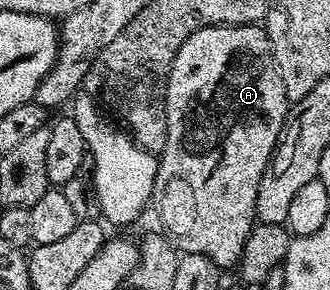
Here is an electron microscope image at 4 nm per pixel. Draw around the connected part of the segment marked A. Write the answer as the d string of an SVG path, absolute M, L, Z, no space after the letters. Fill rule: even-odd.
M262 24L258 25L210 25L201 31L193 31L185 43L177 51L173 59L173 67L169 71L167 80L167 142L161 156L158 158L159 170L155 180L155 192L153 194L153 210L159 216L162 232L171 240L171 244L179 250L180 254L196 253L205 255L220 270L238 266L245 239L256 224L255 204L257 203L257 187L267 170L267 164L275 153L275 147L279 144L279 137L283 134L283 125L287 121L289 102L285 95L285 87L281 83L281 75L275 66L275 60L271 54L271 44L267 38L267 30Z

